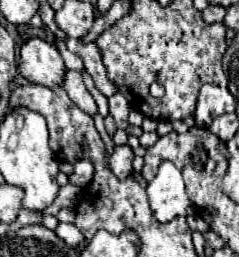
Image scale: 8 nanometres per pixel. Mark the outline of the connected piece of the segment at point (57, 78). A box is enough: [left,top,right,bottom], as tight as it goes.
[20,38,66,88]

